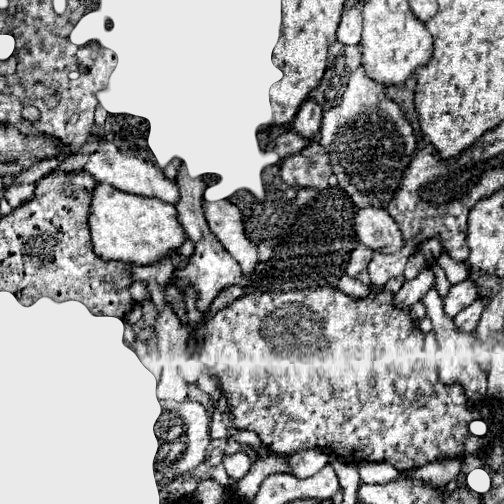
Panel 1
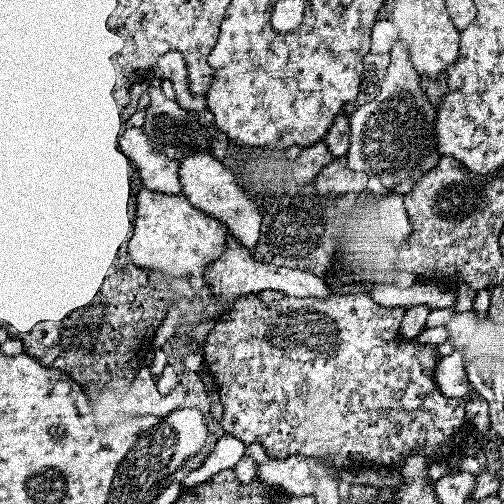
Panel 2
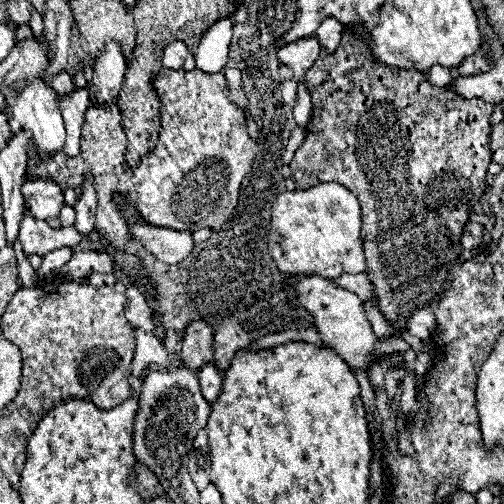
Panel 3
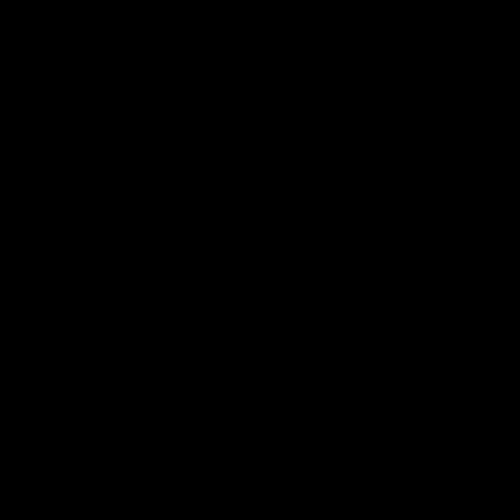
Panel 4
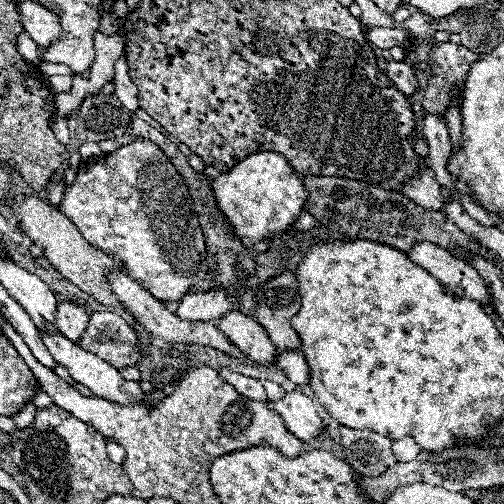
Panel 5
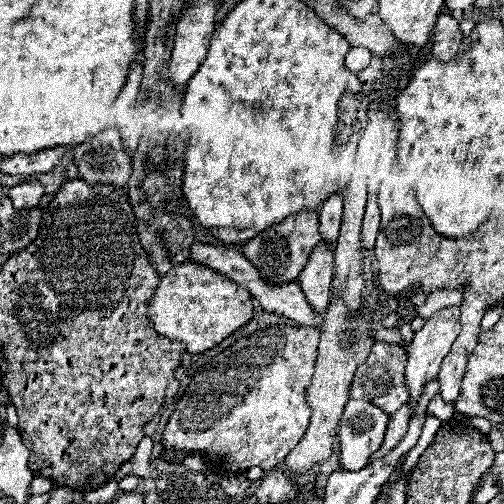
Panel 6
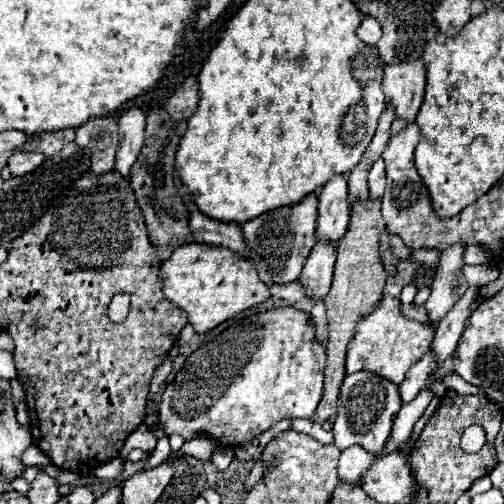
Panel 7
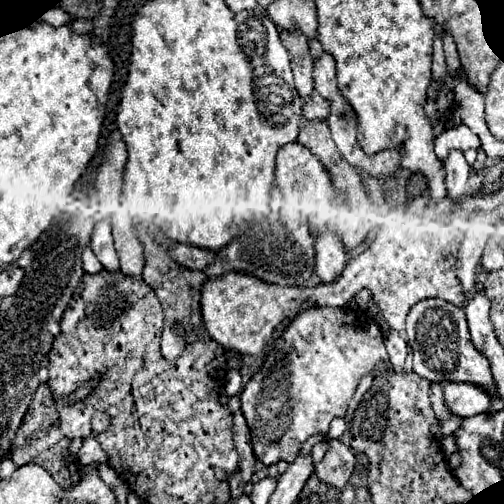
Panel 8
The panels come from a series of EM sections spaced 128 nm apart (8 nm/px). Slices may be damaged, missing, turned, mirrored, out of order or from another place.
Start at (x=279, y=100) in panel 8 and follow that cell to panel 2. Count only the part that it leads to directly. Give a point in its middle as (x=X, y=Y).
(x=269, y=91)

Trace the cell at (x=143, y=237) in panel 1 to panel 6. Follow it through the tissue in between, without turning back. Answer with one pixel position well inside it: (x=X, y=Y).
(x=194, y=305)

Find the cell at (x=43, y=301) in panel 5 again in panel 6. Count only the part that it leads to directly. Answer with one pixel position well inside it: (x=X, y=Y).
(x=398, y=426)

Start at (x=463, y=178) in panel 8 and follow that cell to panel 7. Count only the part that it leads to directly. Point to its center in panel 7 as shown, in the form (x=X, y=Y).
(x=449, y=331)

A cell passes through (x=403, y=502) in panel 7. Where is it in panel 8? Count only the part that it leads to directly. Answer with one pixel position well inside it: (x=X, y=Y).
(x=465, y=399)

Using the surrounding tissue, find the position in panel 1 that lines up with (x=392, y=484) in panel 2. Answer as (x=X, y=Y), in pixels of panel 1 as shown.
(x=386, y=476)

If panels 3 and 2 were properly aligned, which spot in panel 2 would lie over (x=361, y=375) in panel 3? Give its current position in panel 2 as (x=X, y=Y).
(x=194, y=98)

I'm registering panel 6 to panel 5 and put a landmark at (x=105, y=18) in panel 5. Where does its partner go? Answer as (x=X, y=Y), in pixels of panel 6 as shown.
(x=85, y=503)

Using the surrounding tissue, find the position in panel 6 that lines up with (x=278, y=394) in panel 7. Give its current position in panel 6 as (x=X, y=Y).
(x=271, y=422)

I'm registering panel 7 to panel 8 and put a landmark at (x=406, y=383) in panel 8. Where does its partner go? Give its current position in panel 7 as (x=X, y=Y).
(x=319, y=437)

